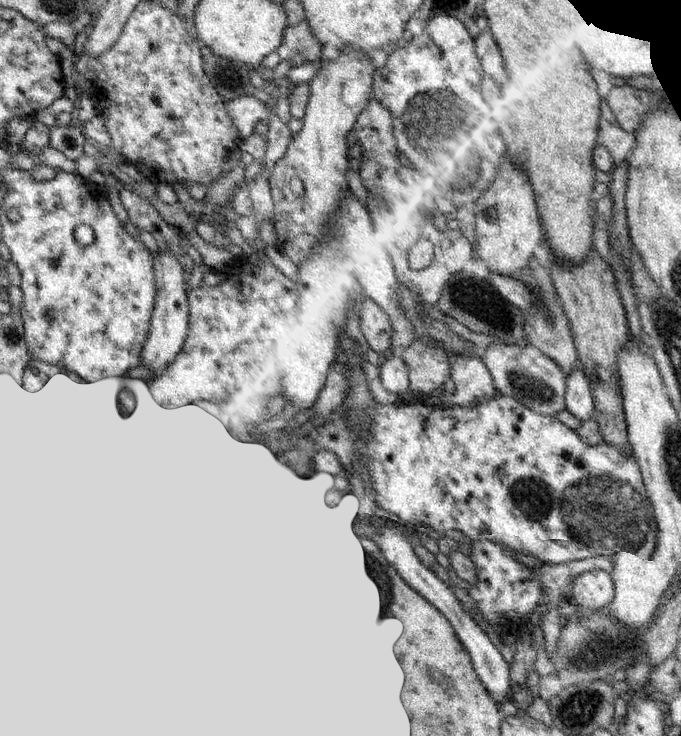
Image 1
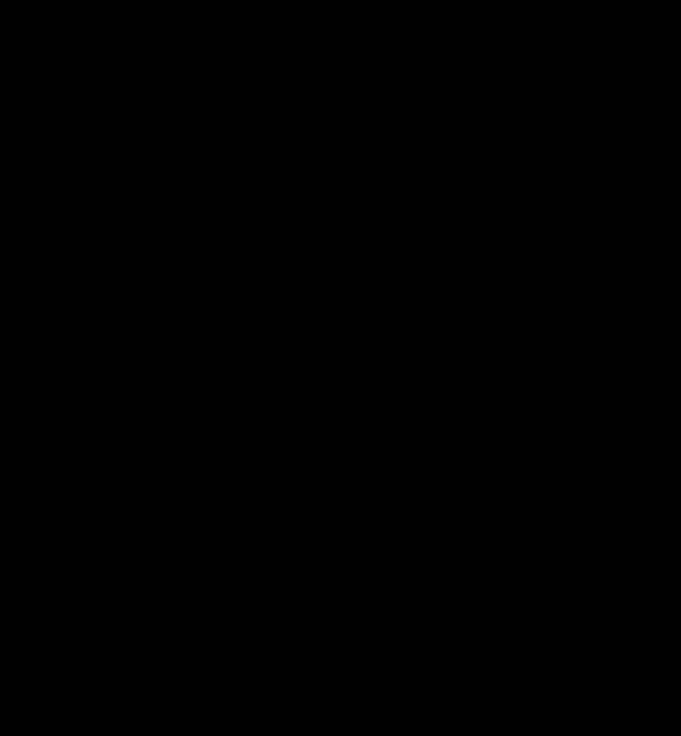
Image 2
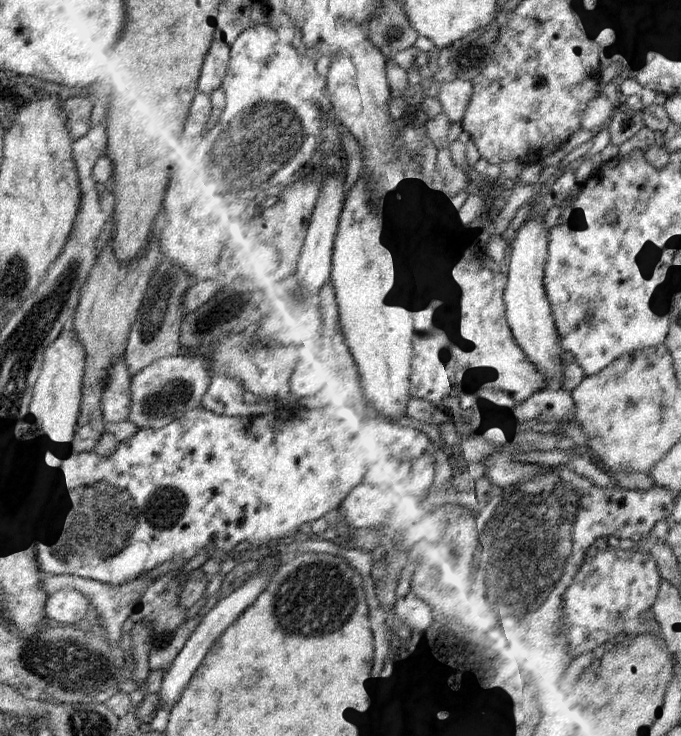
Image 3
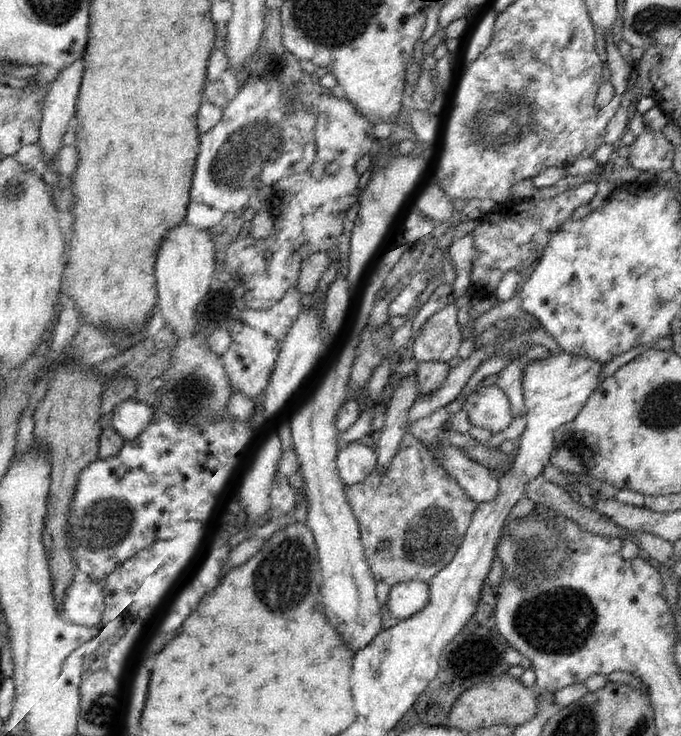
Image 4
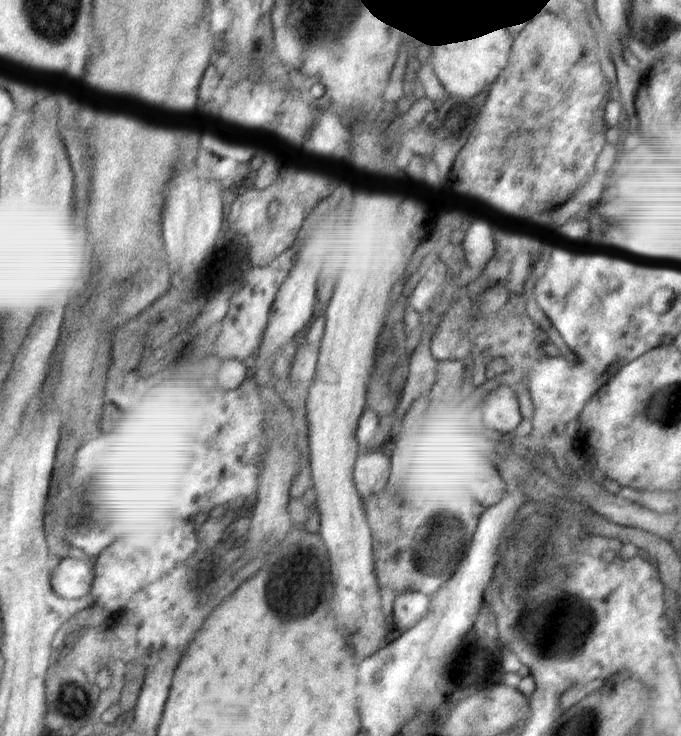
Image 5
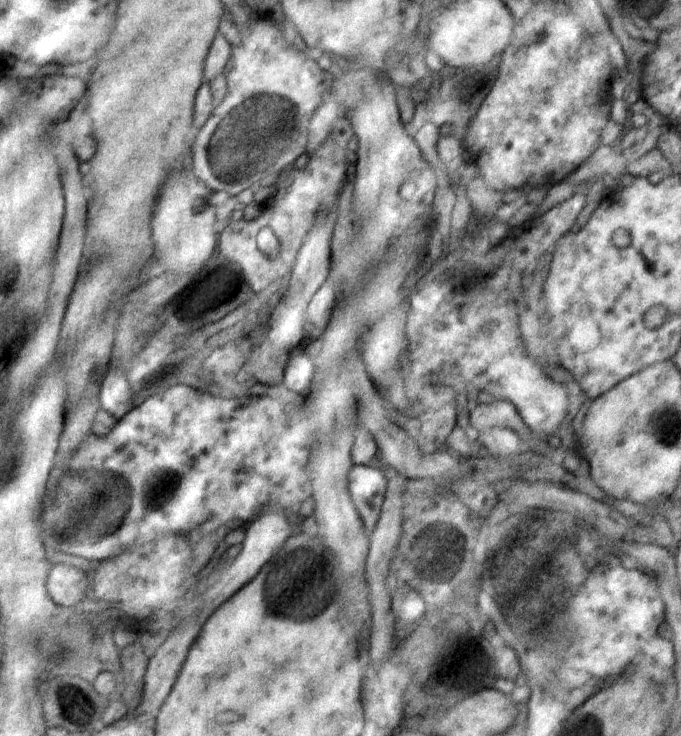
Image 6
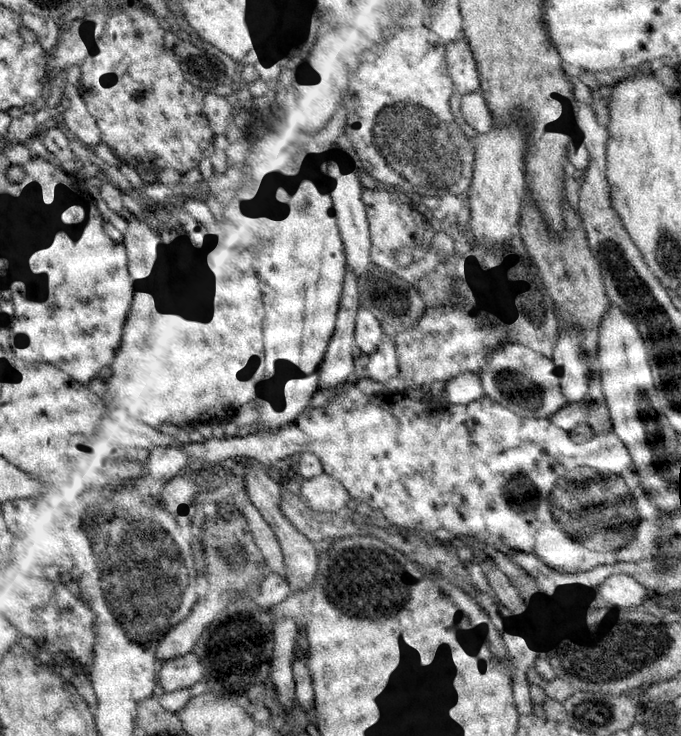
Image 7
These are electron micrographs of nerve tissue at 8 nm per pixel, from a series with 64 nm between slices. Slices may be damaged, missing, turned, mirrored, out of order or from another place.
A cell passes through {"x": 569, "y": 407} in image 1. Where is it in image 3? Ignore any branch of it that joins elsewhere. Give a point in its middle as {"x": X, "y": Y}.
{"x": 116, "y": 400}

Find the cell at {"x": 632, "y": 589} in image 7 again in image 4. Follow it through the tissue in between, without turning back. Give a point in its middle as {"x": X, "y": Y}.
{"x": 85, "y": 603}

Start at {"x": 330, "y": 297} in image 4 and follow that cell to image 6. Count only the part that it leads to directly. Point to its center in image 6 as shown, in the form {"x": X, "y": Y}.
{"x": 320, "y": 313}

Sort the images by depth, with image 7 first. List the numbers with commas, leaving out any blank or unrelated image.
7, 3, 1, 6, 5, 4

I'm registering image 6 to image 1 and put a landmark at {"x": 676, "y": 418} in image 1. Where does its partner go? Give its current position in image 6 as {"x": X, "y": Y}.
{"x": 15, "y": 407}

